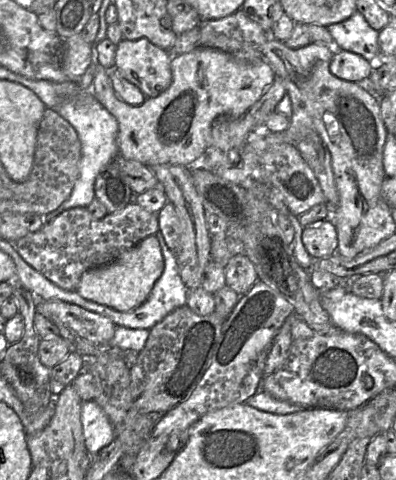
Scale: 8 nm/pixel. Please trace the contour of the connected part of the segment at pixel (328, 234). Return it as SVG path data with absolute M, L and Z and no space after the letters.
M325 219L303 228L302 242L314 259L323 259L337 252L338 239L334 223Z

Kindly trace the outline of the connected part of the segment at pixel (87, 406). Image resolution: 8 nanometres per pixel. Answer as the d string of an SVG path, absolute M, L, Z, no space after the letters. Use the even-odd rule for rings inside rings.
M95 400L82 401L81 423L85 444L92 458L115 438L111 421Z

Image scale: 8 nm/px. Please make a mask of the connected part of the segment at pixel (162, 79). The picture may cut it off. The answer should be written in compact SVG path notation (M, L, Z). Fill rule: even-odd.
M146 38L122 39L116 46L115 69L147 97L156 97L172 82L172 55Z

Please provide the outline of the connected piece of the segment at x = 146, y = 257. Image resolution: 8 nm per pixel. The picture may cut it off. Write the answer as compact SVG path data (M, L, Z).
M151 235L124 251L110 264L83 273L77 293L84 299L120 312L129 312L145 302L164 270L164 259L158 238Z

